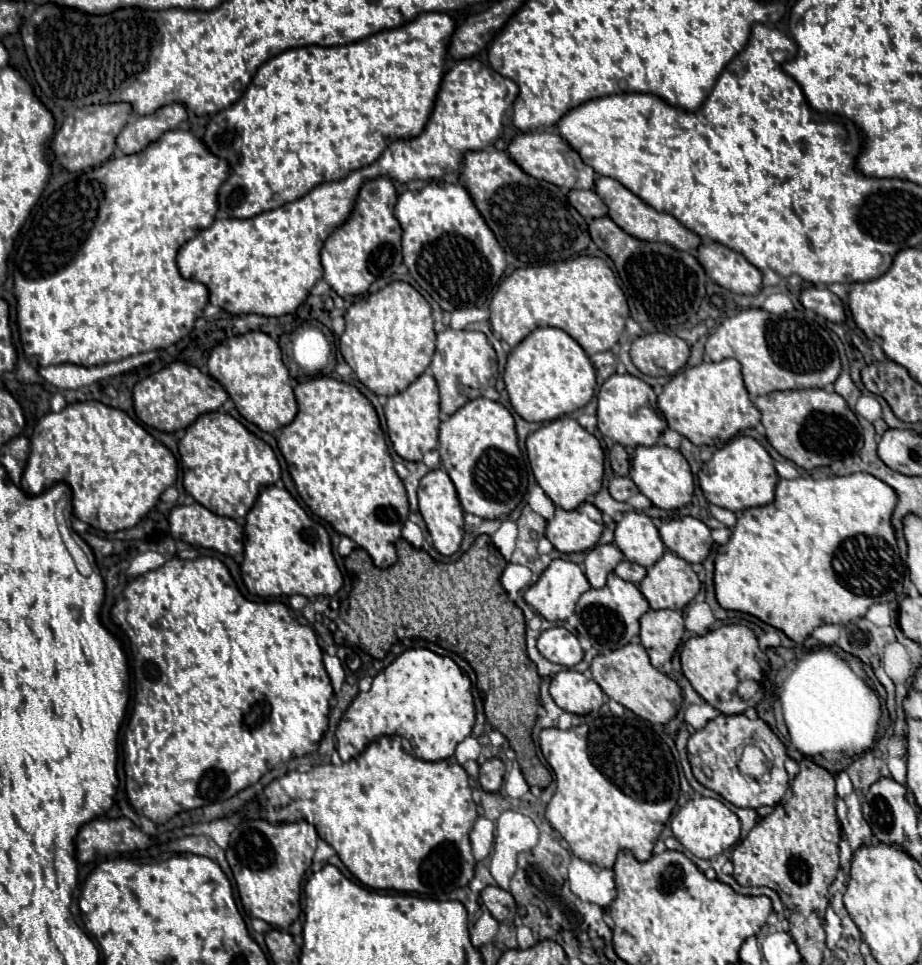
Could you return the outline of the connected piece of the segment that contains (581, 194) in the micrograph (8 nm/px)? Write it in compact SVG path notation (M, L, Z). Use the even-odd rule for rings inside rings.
M572 189L568 193L568 199L572 203L572 207L586 219L592 217L604 217L608 213L608 207L604 205L604 201L598 197L596 191L580 191L580 189Z

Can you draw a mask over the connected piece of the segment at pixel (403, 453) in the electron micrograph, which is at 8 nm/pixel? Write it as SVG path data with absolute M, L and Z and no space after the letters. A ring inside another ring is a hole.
M424 373L402 393L388 397L388 403L384 405L384 415L388 423L388 435L396 453L406 461L422 461L422 455L436 449L438 445L440 395L434 377L430 373Z

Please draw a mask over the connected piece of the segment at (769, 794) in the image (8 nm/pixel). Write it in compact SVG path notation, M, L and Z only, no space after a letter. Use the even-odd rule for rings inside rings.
M718 715L716 719L708 721L708 725L700 731L696 731L688 739L688 757L692 765L694 777L708 789L716 791L722 795L728 803L736 807L750 807L758 809L762 805L780 805L782 799L786 797L786 791L790 787L788 783L788 773L784 769L784 761L788 759L784 743L772 733L768 723L762 719L748 719L746 715ZM744 745L768 745L768 759L772 761L772 771L770 771L770 781L748 781L736 767Z

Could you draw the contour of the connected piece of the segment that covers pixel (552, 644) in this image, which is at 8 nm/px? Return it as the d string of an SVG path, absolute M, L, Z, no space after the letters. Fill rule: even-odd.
M564 627L546 629L538 637L538 651L548 661L558 663L558 665L564 665L564 667L574 667L584 657L584 651L580 647L580 641L576 639L576 635L572 635Z

